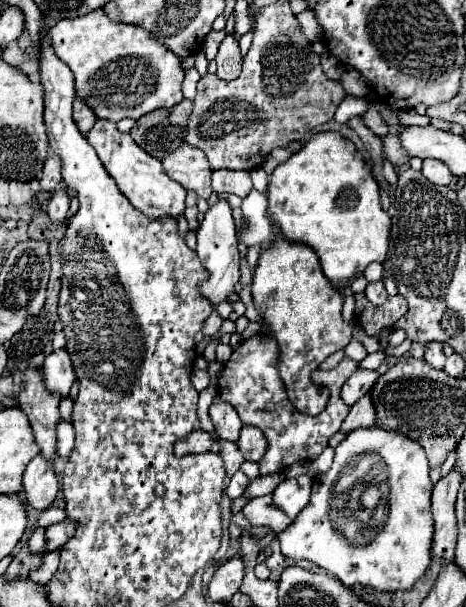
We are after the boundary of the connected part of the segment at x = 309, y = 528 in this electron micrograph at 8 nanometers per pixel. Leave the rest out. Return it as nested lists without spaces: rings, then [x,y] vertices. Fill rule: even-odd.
[[[376,425],[358,427],[358,429],[350,431],[346,435],[346,439],[336,447],[332,467],[314,479],[314,491],[312,491],[308,507],[298,513],[298,517],[290,529],[286,529],[282,535],[278,535],[282,555],[286,559],[308,559],[308,561],[316,563],[318,567],[330,571],[336,579],[340,579],[348,587],[354,583],[360,583],[360,585],[370,585],[378,591],[410,589],[416,583],[416,579],[420,579],[426,573],[426,569],[430,567],[430,543],[432,543],[434,527],[432,527],[432,511],[430,511],[432,481],[428,477],[428,471],[430,471],[430,467],[428,467],[426,453],[422,451],[422,447],[416,441],[412,441],[396,431],[386,431]],[[362,451],[378,451],[378,455],[382,455],[382,459],[386,459],[386,467],[390,467],[390,519],[386,519],[386,527],[382,527],[382,531],[378,531],[378,539],[374,539],[374,543],[370,543],[370,547],[350,547],[350,543],[342,543],[342,539],[338,539],[338,535],[334,535],[334,531],[330,531],[330,519],[326,519],[326,507],[330,507],[330,487],[334,487],[334,479],[338,479],[338,471],[342,471],[342,467],[346,467],[346,463],[350,463],[350,455],[362,455]]]

